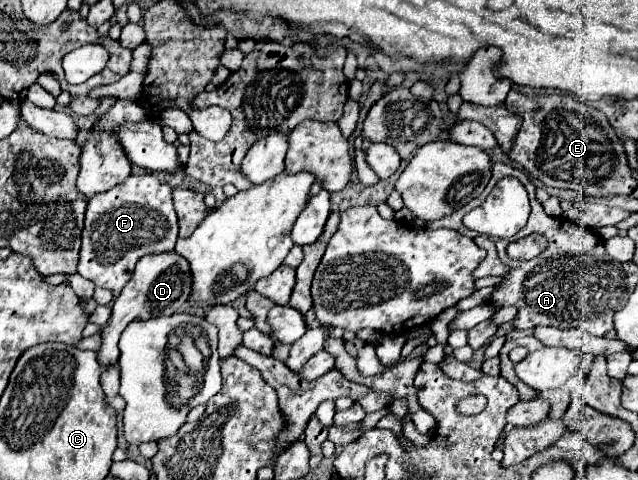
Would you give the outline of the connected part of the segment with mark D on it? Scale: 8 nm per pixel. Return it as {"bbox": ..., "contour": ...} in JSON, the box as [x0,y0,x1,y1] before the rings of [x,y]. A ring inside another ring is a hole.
{"bbox":[97,251,191,367],"contour":[[[175,251],[141,257],[135,267],[133,279],[123,287],[121,295],[115,299],[107,325],[99,329],[99,335],[101,335],[101,347],[97,351],[99,363],[107,367],[109,363],[117,365],[117,359],[119,359],[117,341],[129,323],[137,319],[145,321],[159,315],[173,315],[187,301],[189,293],[191,293],[191,271],[189,271],[189,263],[183,257],[179,257]]]}

